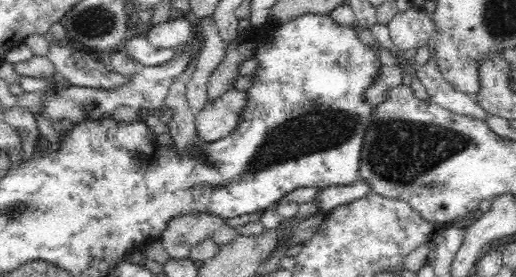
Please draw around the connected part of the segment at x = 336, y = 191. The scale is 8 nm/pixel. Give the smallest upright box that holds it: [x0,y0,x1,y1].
[314,179,369,216]

